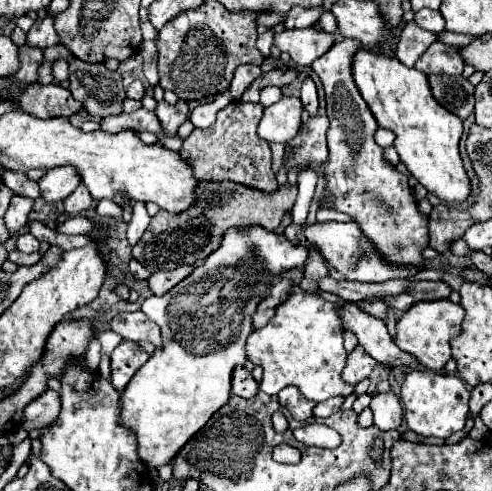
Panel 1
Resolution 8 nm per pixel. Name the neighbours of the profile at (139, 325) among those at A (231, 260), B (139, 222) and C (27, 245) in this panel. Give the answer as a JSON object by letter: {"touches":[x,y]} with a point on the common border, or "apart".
{"A":{"touches":[156,324]},"B":"apart","C":"apart"}

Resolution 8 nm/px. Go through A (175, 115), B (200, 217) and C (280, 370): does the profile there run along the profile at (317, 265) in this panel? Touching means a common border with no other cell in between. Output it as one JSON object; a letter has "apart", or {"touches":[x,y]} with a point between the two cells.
{"A":"apart","B":"apart","C":{"touches":[308,293]}}

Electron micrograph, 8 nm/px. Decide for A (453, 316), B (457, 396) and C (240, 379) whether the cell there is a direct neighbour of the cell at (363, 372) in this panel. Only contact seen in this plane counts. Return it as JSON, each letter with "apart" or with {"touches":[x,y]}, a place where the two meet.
{"A":"apart","B":"apart","C":"apart"}

